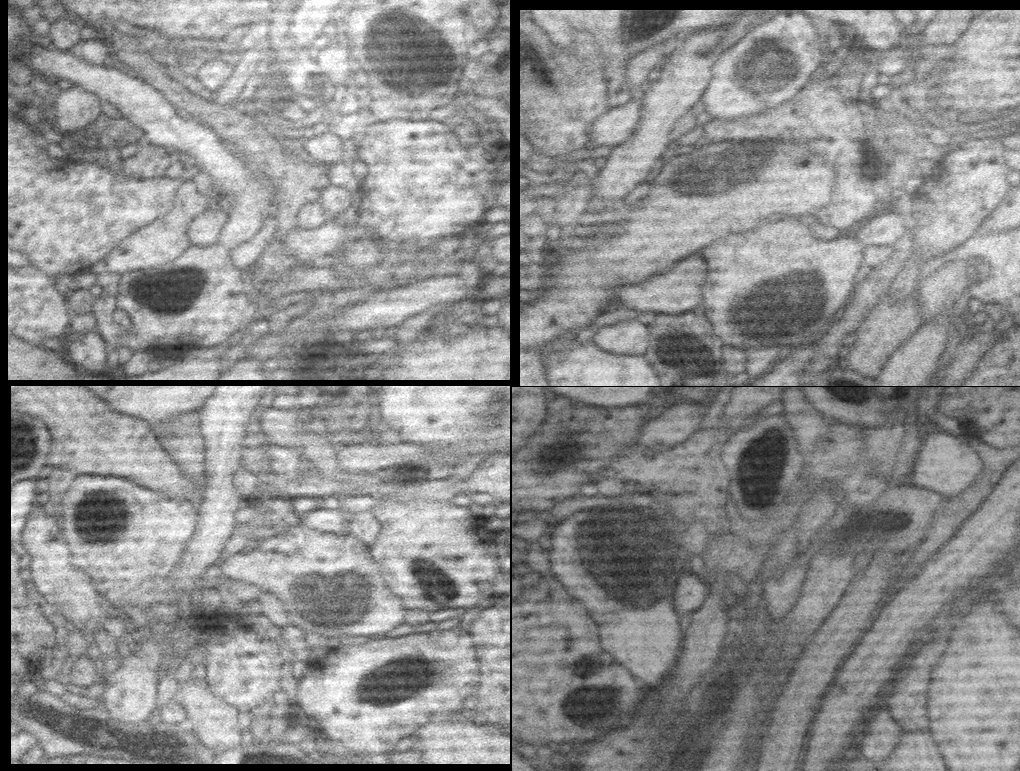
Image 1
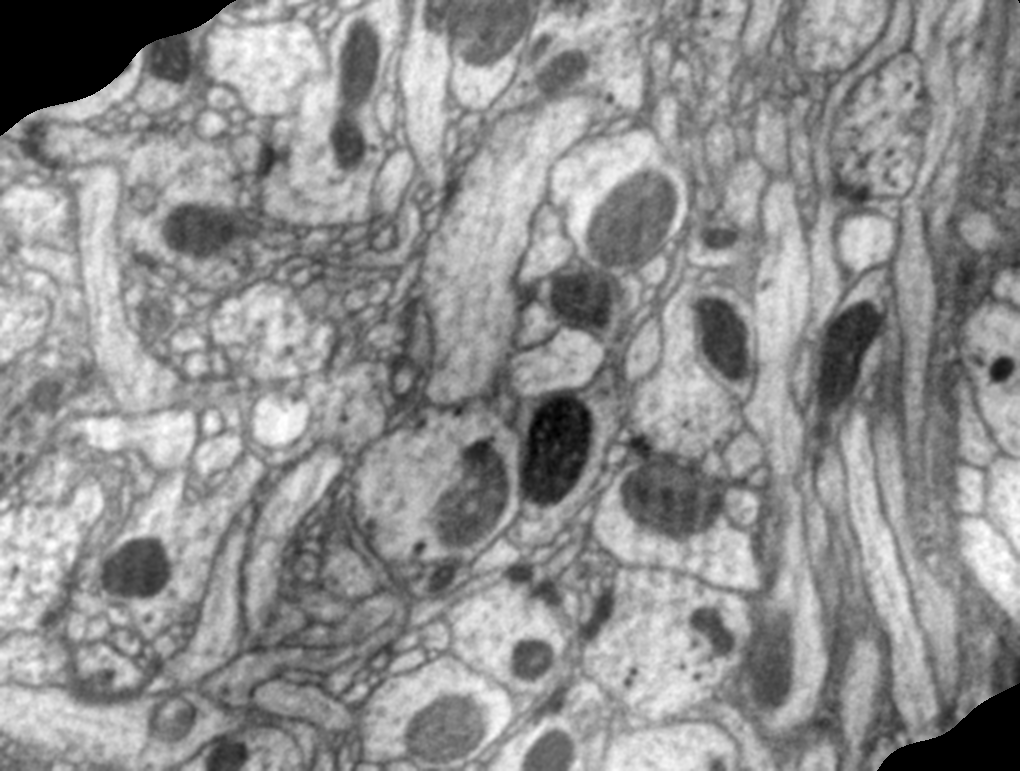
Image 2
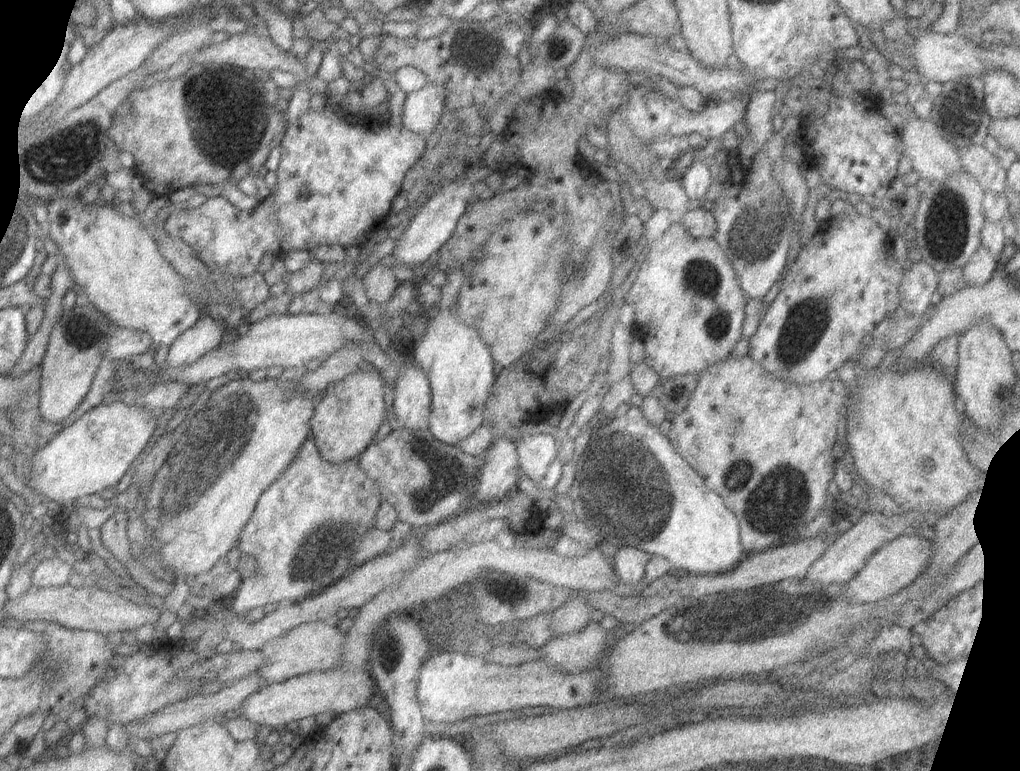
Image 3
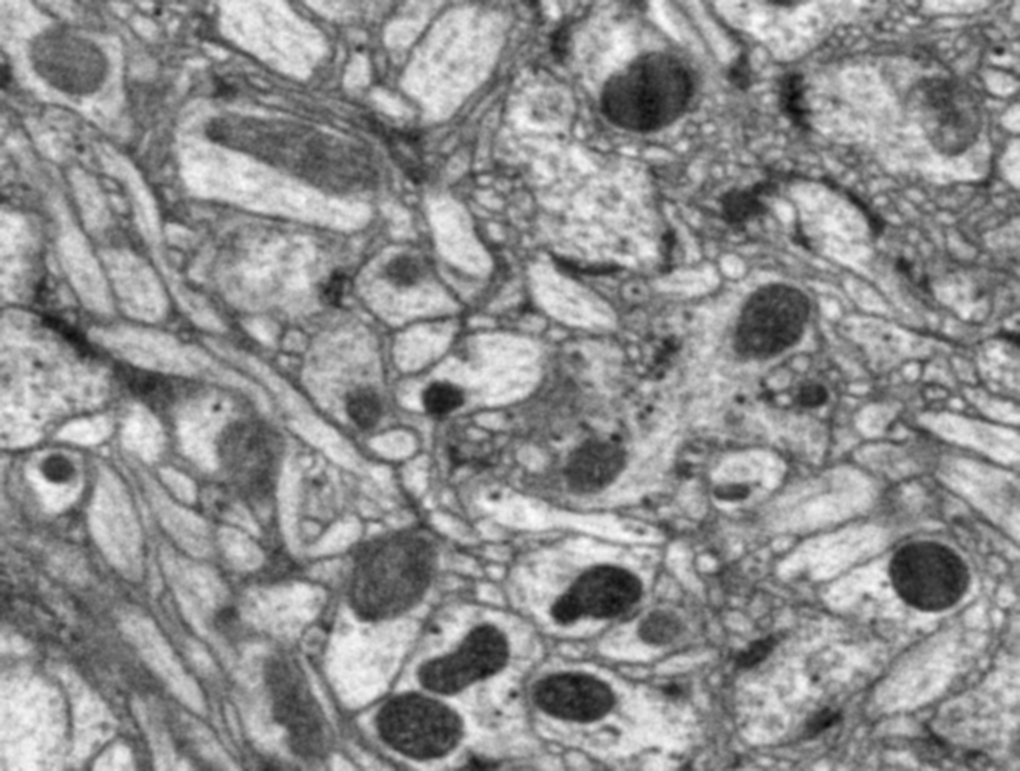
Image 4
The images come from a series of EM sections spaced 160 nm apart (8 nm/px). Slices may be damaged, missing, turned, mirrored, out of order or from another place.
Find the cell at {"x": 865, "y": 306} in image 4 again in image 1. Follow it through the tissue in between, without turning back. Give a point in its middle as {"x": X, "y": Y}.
{"x": 207, "y": 227}

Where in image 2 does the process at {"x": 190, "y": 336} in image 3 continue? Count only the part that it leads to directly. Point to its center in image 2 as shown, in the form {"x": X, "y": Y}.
{"x": 399, "y": 168}

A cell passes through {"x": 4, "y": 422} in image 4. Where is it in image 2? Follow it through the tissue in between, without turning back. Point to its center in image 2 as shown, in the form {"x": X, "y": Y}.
{"x": 875, "y": 151}

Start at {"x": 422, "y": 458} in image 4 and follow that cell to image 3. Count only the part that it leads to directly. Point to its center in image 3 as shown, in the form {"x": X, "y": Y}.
{"x": 536, "y": 452}

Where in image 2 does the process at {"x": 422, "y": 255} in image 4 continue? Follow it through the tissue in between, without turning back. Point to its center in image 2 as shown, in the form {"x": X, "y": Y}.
{"x": 550, "y": 249}

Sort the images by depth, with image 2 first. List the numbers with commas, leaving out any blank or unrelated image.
2, 1, 3, 4

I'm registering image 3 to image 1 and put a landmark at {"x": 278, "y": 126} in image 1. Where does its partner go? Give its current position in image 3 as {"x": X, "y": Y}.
{"x": 329, "y": 14}

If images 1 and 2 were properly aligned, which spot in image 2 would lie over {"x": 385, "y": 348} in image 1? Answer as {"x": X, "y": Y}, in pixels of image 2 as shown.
{"x": 355, "y": 489}

